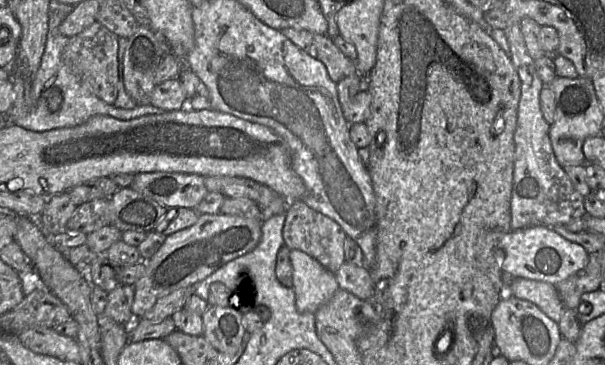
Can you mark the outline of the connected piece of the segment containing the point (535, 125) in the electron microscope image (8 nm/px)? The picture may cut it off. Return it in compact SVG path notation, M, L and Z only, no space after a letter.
M520 22L510 25L504 31L509 43L509 56L521 81L521 96L514 133L511 229L519 230L531 226L552 228L555 225L566 225L586 214L584 197L575 189L554 155L549 137L550 124L544 119L540 107L540 92L545 85L536 72L535 60L528 54Z

